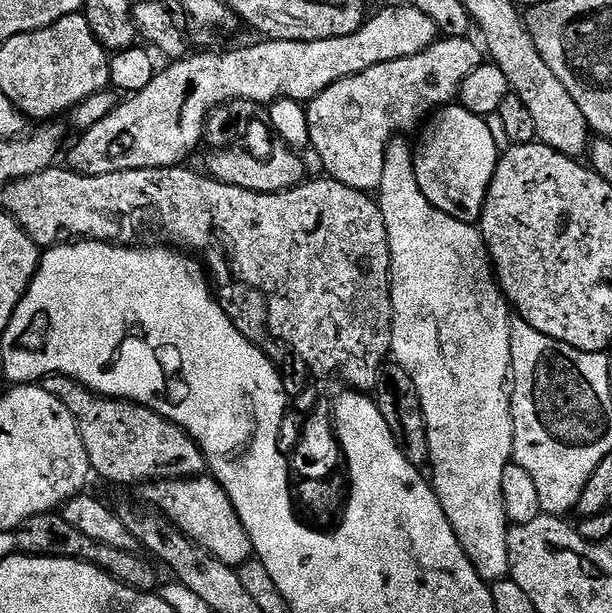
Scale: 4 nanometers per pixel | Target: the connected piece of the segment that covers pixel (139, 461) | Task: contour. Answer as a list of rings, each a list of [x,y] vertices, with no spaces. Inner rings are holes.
[[[44,377],[41,384],[49,395],[57,395],[57,399],[69,407],[79,424],[96,478],[104,477],[115,485],[131,485],[134,481],[154,483],[177,477],[198,477],[207,469],[207,460],[198,443],[177,427],[177,423],[157,415],[157,411],[117,397],[103,397],[72,377]]]

